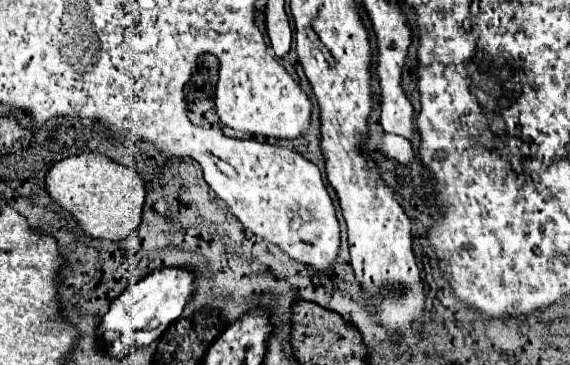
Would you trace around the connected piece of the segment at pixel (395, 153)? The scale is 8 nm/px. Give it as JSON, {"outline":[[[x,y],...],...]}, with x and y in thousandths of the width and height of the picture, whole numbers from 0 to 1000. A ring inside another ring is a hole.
{"outline":[[[670,367],[670,395],[663,416],[677,433],[698,438],[702,449],[716,449],[726,433],[719,389],[709,373],[695,373],[695,367]]]}

